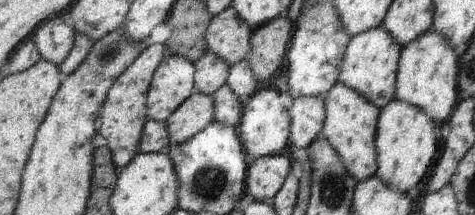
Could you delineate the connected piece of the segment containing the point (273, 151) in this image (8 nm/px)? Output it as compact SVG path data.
M266 88L257 91L245 103L243 114L238 126L238 132L242 138L246 152L257 160L259 157L270 157L279 155L287 146L291 138L291 118L288 108L281 104L281 93L275 88Z

